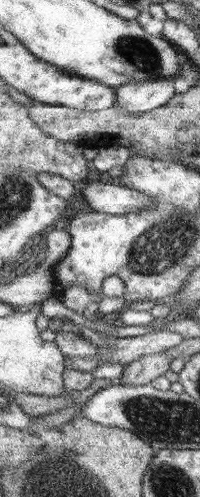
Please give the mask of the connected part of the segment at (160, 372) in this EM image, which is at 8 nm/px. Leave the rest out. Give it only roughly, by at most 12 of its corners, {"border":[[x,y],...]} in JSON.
{"border":[[164,352],[126,366],[117,382],[151,384],[170,371]]}

